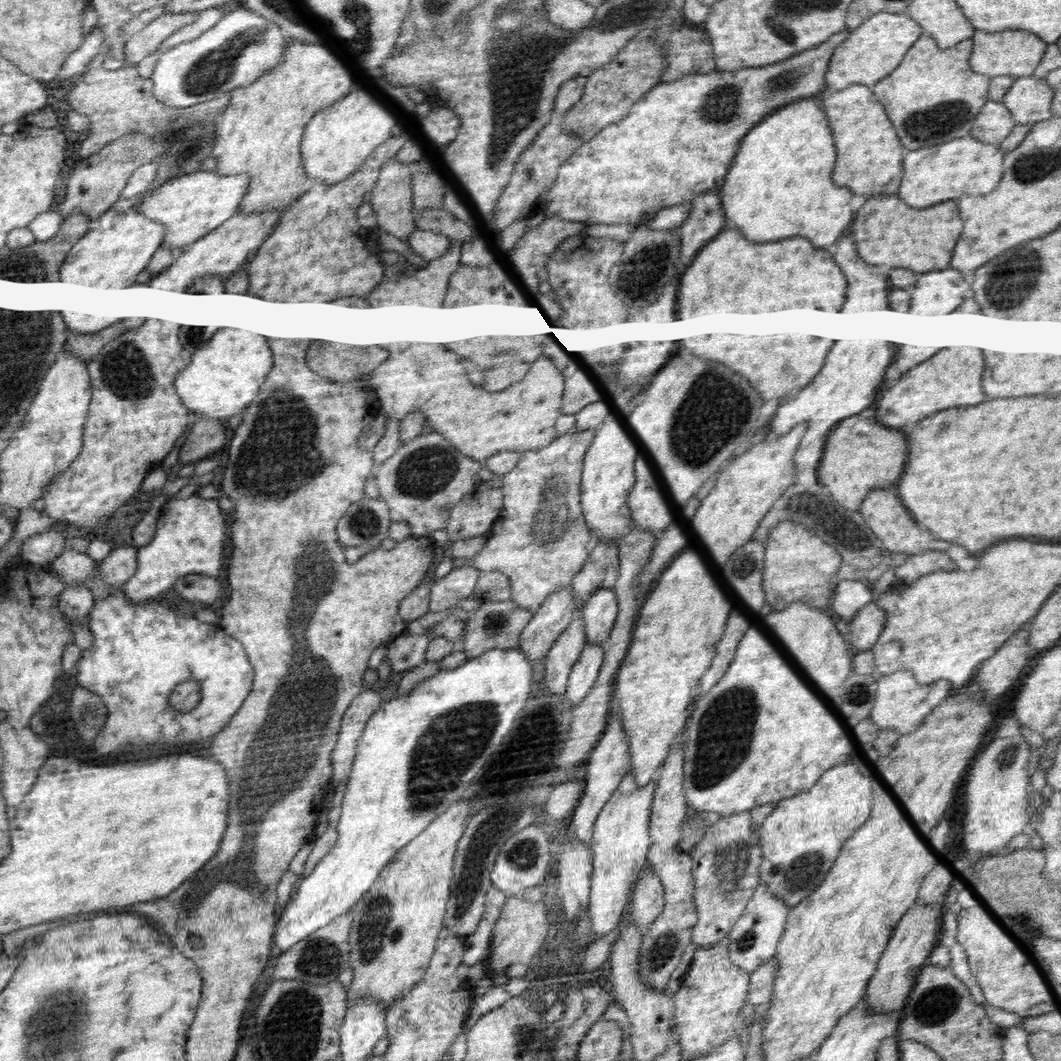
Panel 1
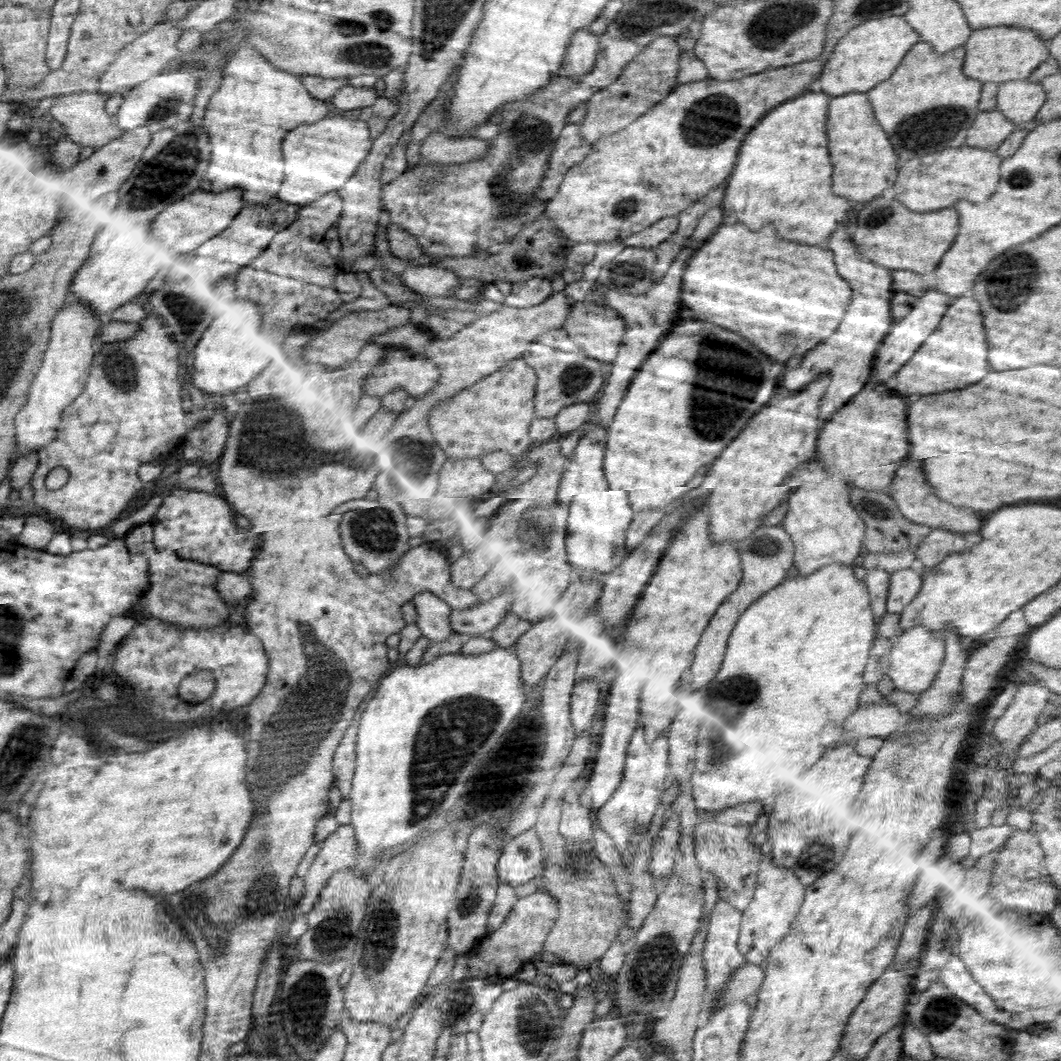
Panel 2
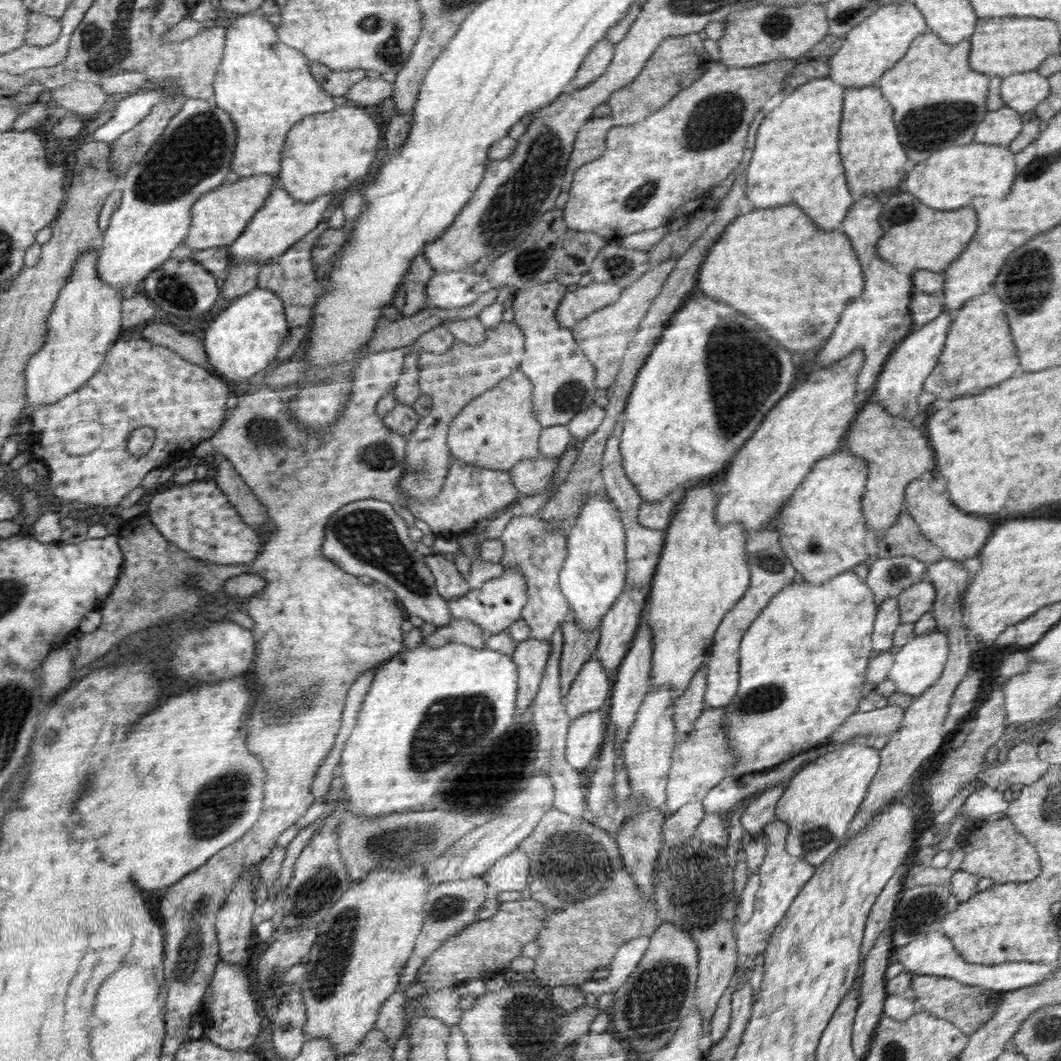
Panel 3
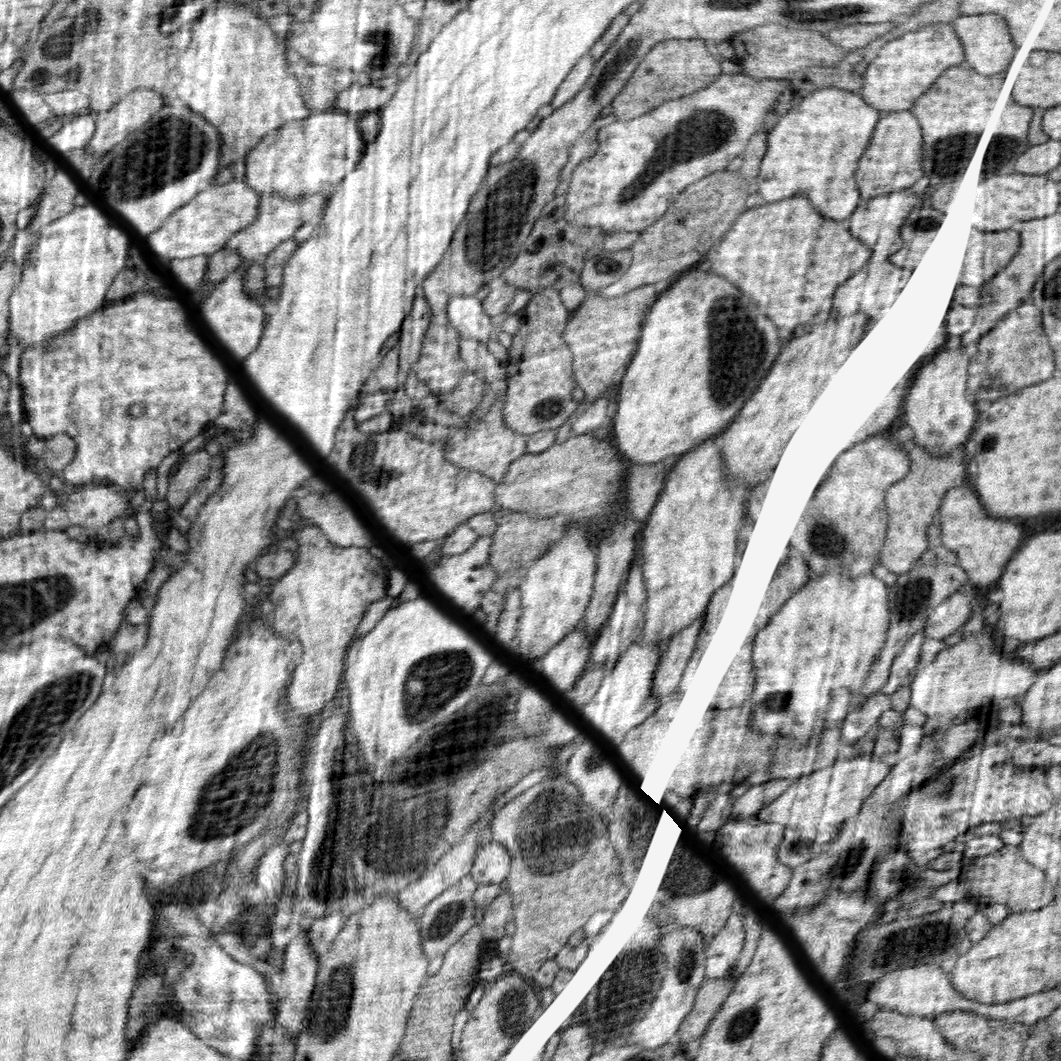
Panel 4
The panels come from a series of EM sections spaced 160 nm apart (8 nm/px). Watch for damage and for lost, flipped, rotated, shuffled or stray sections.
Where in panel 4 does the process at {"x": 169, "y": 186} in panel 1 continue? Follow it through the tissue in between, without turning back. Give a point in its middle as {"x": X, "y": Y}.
{"x": 201, "y": 228}

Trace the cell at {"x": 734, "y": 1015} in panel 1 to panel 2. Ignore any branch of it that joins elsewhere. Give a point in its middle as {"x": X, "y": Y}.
{"x": 722, "y": 957}

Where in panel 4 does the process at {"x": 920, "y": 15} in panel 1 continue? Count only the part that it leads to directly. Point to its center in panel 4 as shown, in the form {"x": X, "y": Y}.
{"x": 988, "y": 46}

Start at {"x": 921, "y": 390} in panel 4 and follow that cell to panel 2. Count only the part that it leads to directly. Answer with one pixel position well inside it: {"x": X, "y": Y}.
{"x": 900, "y": 345}

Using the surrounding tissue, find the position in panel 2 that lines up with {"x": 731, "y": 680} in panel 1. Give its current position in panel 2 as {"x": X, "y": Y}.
{"x": 718, "y": 677}

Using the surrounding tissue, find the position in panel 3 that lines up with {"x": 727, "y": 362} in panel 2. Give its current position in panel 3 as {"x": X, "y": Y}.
{"x": 736, "y": 365}

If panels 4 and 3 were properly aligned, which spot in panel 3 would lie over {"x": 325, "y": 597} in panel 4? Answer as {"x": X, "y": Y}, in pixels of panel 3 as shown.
{"x": 327, "y": 622}

